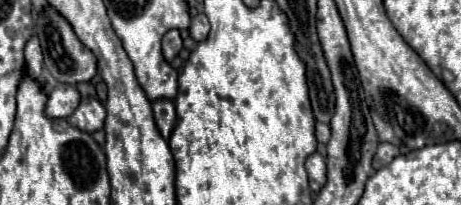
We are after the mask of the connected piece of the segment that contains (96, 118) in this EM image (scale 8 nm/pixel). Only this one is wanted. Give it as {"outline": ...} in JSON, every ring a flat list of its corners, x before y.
{"outline":[[85,97,85,99,81,99,75,113,67,119,67,123,81,129,81,131,85,131,85,133,95,133,95,131,103,129,105,107,101,105,99,99]]}

